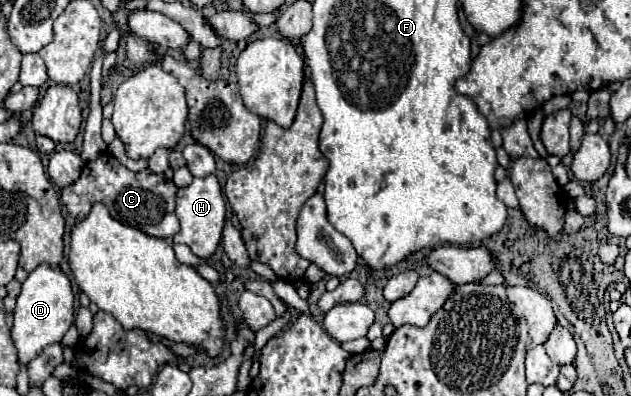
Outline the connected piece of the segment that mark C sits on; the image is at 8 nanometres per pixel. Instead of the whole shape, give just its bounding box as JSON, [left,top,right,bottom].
[62,150,180,238]

